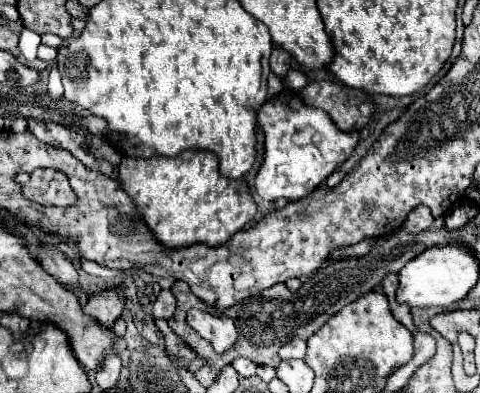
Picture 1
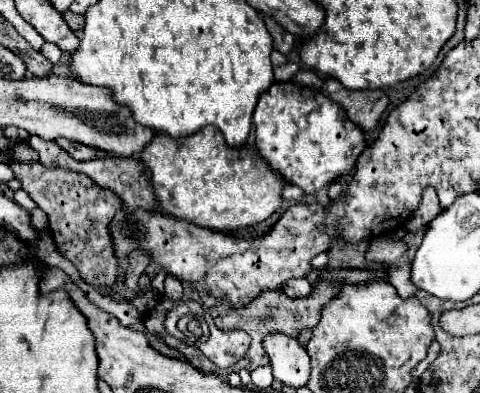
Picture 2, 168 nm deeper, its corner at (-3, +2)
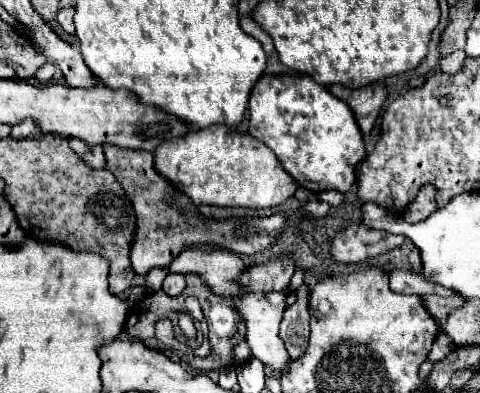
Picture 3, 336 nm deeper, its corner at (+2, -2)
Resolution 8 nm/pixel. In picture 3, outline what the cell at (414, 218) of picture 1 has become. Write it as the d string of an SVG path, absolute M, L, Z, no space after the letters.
M423 185L415 197L415 201L403 211L403 219L407 223L419 223L427 219L431 213L437 211L435 205L435 187L433 185Z

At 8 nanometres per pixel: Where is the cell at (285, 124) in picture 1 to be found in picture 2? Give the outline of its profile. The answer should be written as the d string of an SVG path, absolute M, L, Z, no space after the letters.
M272 83L258 99L254 111L256 147L288 183L314 195L324 185L348 175L364 151L362 129L356 127L344 109L322 91L298 83Z

